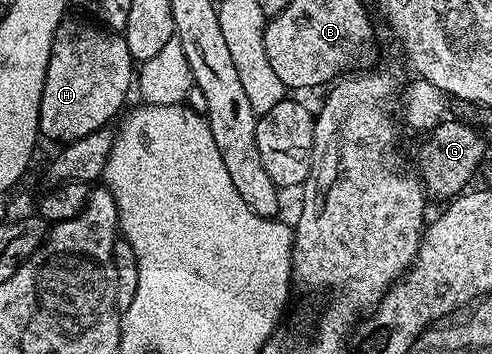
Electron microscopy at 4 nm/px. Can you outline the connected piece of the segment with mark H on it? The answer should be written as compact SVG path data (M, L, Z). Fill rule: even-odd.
M64 20L56 28L50 59L46 69L46 79L40 100L38 129L57 144L75 142L92 132L109 127L114 117L119 117L118 109L132 94L132 83L136 78L136 63L128 52L128 44L121 33L90 22L70 22Z

